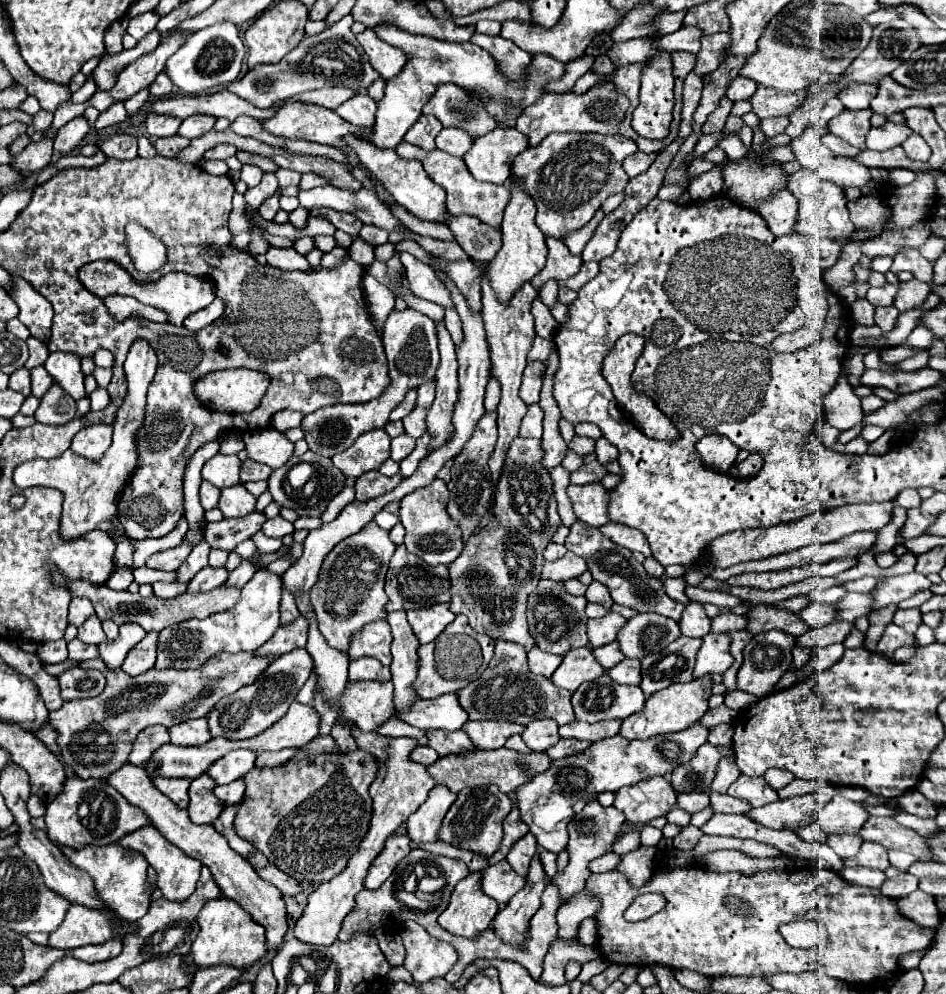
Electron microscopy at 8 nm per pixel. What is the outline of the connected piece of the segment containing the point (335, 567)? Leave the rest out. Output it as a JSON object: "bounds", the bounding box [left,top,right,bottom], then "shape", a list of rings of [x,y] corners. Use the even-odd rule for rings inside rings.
{"bounds":[311,520,397,652],"shape":[[[371,520],[357,534],[341,540],[325,556],[319,572],[319,582],[311,590],[311,606],[319,624],[319,632],[325,636],[331,648],[347,652],[351,636],[359,632],[359,628],[387,618],[387,594],[383,590],[383,584],[395,548],[397,546],[389,540],[389,532]]]}

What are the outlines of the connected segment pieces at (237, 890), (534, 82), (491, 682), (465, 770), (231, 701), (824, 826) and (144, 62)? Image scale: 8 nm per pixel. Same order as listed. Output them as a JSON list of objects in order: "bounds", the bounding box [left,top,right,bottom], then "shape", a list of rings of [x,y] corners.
[{"bounds":[107,764,287,950],"shape":[[[125,764],[123,768],[119,768],[117,772],[113,772],[107,782],[117,788],[133,806],[139,806],[151,820],[151,824],[177,848],[181,848],[187,856],[199,860],[203,866],[207,866],[213,874],[213,880],[219,884],[223,896],[235,900],[239,906],[243,906],[255,922],[259,922],[265,928],[265,936],[267,936],[267,950],[279,950],[279,946],[285,940],[287,934],[287,912],[285,912],[285,902],[283,902],[283,894],[267,884],[265,880],[259,880],[259,876],[255,874],[253,866],[247,864],[247,860],[243,856],[239,856],[237,852],[231,852],[225,836],[221,836],[213,826],[197,826],[189,820],[187,812],[177,808],[175,804],[171,804],[171,800],[167,800],[167,796],[163,796],[155,784],[151,782],[151,778],[147,776],[147,772],[143,770],[143,766],[133,766],[133,764]]]},{"bounds":[371,24,565,148],"shape":[[[379,24],[379,26],[373,26],[373,30],[383,42],[387,42],[395,48],[401,48],[407,54],[405,70],[401,70],[395,78],[385,82],[385,96],[377,104],[375,132],[373,132],[371,140],[379,148],[395,148],[403,140],[405,132],[417,122],[417,118],[422,114],[423,106],[435,94],[439,84],[455,82],[463,88],[483,94],[483,102],[491,108],[491,114],[497,118],[497,122],[501,126],[505,126],[499,120],[499,116],[503,114],[503,106],[505,106],[507,98],[511,98],[513,102],[519,102],[521,108],[527,108],[543,94],[541,88],[549,80],[557,80],[563,76],[563,68],[565,68],[563,62],[557,62],[551,56],[535,56],[525,82],[507,82],[505,76],[499,72],[493,56],[471,42],[445,42],[445,40],[429,38],[429,36],[415,36],[415,34],[409,34],[401,28],[397,28],[395,24]]]},{"bounds":[457,640,575,726],"shape":[[[497,640],[495,654],[487,670],[483,670],[481,676],[467,688],[459,690],[457,700],[467,712],[469,720],[509,720],[523,726],[539,718],[553,718],[557,724],[569,724],[575,720],[571,694],[563,688],[557,688],[551,680],[531,674],[527,668],[525,648],[505,640]]]},{"bounds":[427,748,551,794],"shape":[[[477,748],[475,752],[463,752],[457,756],[453,754],[453,756],[439,758],[435,764],[427,766],[427,772],[437,784],[447,786],[455,794],[467,786],[487,786],[487,784],[495,784],[495,786],[499,786],[501,792],[511,794],[511,792],[515,792],[517,786],[531,780],[531,776],[545,772],[549,768],[549,764],[551,764],[551,760],[545,756],[545,752],[519,754],[519,752],[507,750],[507,748],[497,748],[497,750],[479,750]]]},{"bounds":[207,650,313,740],"shape":[[[293,650],[289,654],[275,658],[255,684],[243,686],[235,694],[231,694],[231,696],[219,700],[219,704],[215,704],[215,708],[207,714],[211,736],[213,738],[225,736],[229,740],[245,740],[245,738],[253,738],[253,736],[265,732],[279,718],[285,716],[285,712],[291,706],[291,702],[295,700],[297,692],[307,682],[311,670],[313,670],[313,660],[311,660],[309,652],[305,652],[305,650]]]},{"bounds":[819,796,867,834],"shape":[[[835,796],[821,812],[819,826],[825,834],[857,834],[867,822],[867,810],[843,796]]]},{"bounds":[87,34,185,112],"shape":[[[181,34],[163,36],[161,44],[153,52],[137,58],[133,64],[129,64],[119,74],[119,78],[117,78],[117,82],[115,82],[115,86],[111,90],[107,90],[107,92],[97,90],[95,96],[87,104],[97,108],[99,112],[105,112],[111,104],[125,102],[135,92],[151,86],[153,80],[157,78],[157,74],[163,72],[167,58],[171,58],[173,52],[183,46],[183,42],[185,42],[185,36],[181,36]]]}]

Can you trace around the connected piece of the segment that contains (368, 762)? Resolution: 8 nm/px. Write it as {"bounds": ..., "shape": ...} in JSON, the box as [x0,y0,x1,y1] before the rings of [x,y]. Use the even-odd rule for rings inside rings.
{"bounds":[235,752,377,884],"shape":[[[297,752],[293,760],[277,768],[253,768],[243,778],[247,784],[245,802],[235,818],[235,830],[239,836],[253,842],[281,872],[287,876],[309,882],[321,884],[337,876],[345,870],[347,860],[357,852],[363,836],[367,834],[373,804],[369,796],[369,786],[377,776],[377,760],[363,752],[347,752],[347,754],[321,754],[313,756],[307,752]]]}

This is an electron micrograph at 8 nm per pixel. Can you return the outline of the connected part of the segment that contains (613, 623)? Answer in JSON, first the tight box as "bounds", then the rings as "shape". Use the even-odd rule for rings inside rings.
{"bounds":[587,612,627,648],"shape":[[[607,612],[603,618],[597,618],[597,620],[587,620],[589,644],[593,648],[597,648],[597,646],[605,646],[605,644],[613,642],[625,622],[627,620],[615,612]]]}

